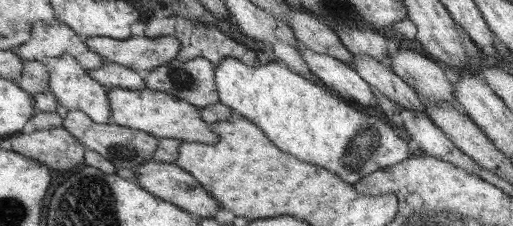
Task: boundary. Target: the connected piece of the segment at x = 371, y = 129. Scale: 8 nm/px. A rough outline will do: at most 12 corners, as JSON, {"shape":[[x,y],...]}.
{"shape":[[225,58],[219,102],[347,183],[409,158],[383,117],[277,60]]}

